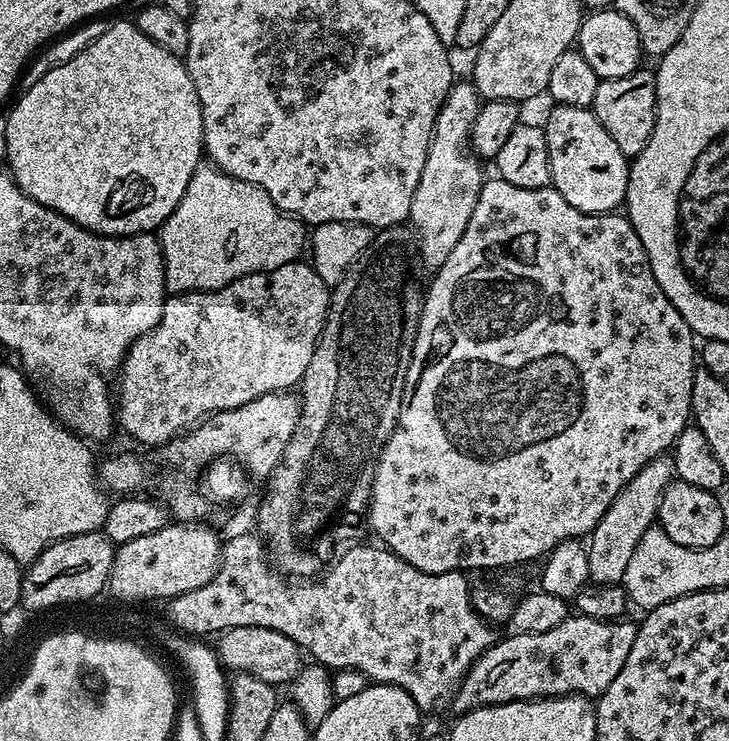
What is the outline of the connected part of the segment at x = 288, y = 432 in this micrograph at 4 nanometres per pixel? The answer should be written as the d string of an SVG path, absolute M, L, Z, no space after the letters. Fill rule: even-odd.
M288 390L271 392L269 396L259 396L254 398L254 402L246 402L246 406L214 412L195 428L177 436L175 440L169 440L162 448L165 462L176 468L169 474L162 495L169 517L176 522L204 522L209 519L210 501L203 491L198 490L197 481L195 484L192 479L195 476L197 479L214 460L227 458L241 465L252 478L271 476L282 454L286 454L286 446L290 446L290 438L294 434L294 426L298 426L299 417L299 395Z

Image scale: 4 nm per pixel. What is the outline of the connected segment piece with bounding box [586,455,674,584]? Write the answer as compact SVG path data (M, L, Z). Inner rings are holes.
M667 455L659 456L650 461L610 502L606 514L594 526L594 530L587 537L588 550L588 579L593 584L620 584L626 574L626 566L630 566L630 554L642 542L642 534L646 534L648 528L653 527L658 520L658 506L662 500L662 494L666 486L674 479L671 459Z

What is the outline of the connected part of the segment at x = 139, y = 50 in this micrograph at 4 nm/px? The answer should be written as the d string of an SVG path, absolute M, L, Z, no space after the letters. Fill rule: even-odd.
M131 19L112 22L106 34L92 44L86 46L70 62L50 70L44 78L25 91L20 101L12 108L8 121L4 124L4 152L8 155L8 168L12 180L34 202L70 218L78 226L99 236L133 236L139 232L155 233L174 214L174 206L182 202L182 194L186 194L186 186L190 186L190 178L202 164L204 150L204 123L202 110L198 102L198 94L194 90L194 82L190 82L188 68L183 59L158 46Z

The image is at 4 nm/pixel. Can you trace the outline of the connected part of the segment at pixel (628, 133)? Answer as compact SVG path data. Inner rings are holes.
M652 70L644 71L631 72L626 78L600 81L591 107L598 122L606 126L606 134L614 138L618 150L629 158L646 150L646 142L650 142L650 134L654 134L656 125L656 74Z

